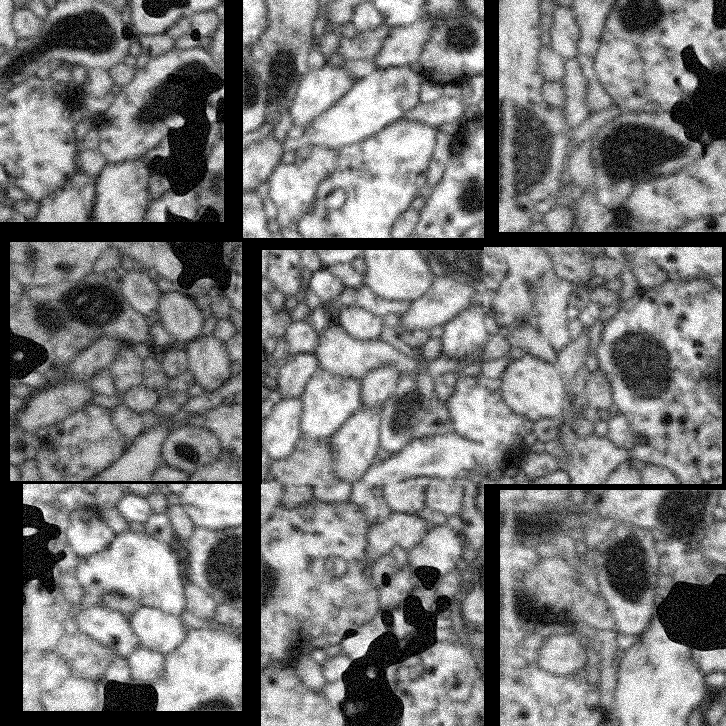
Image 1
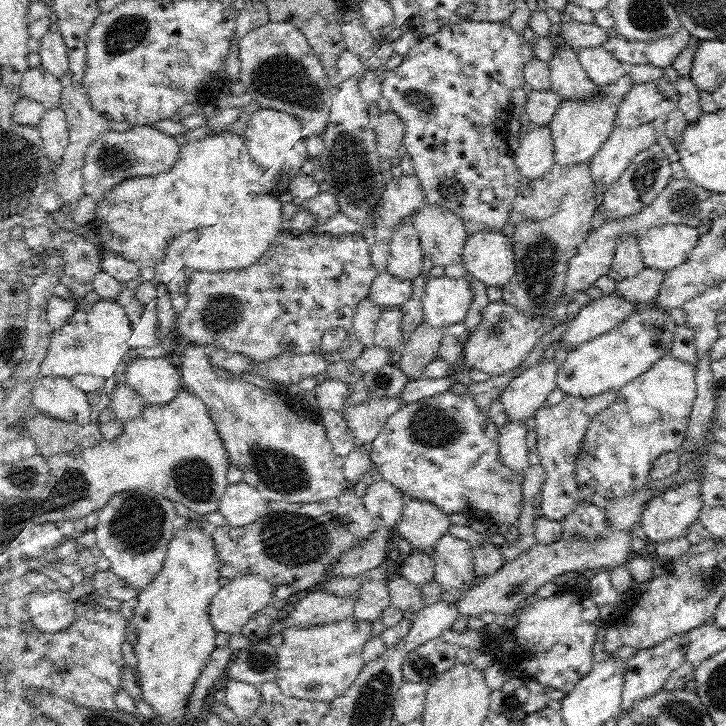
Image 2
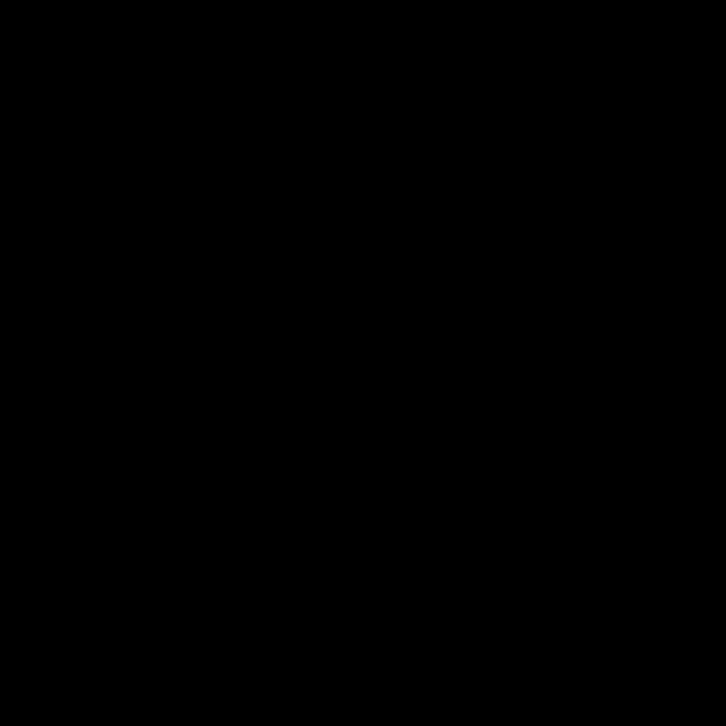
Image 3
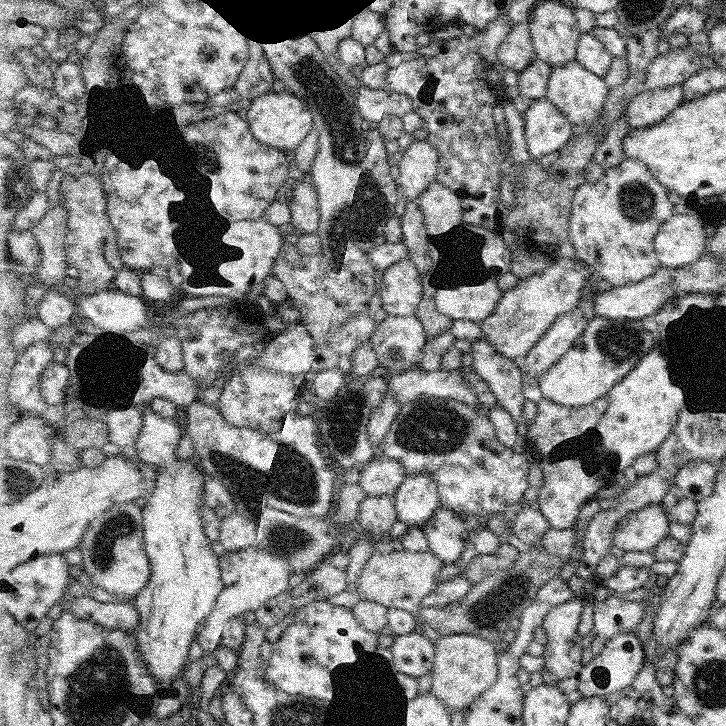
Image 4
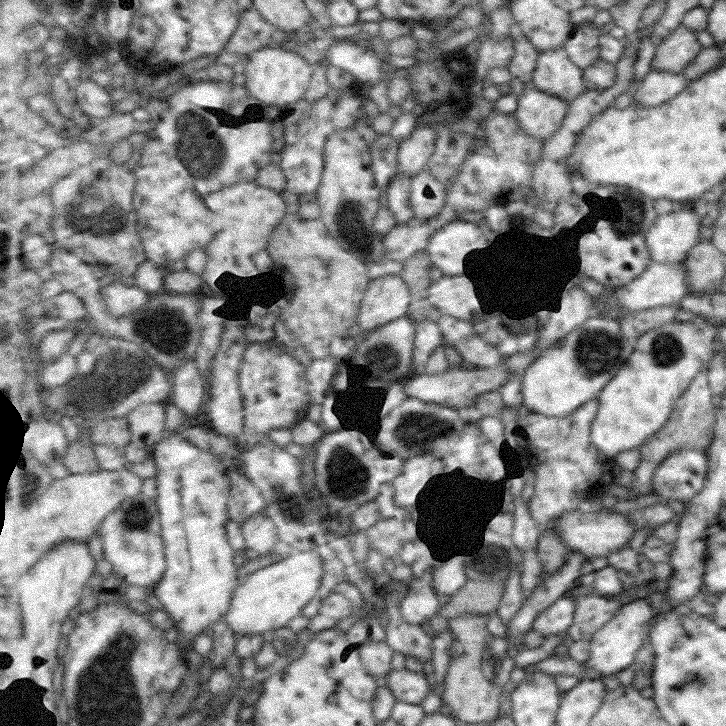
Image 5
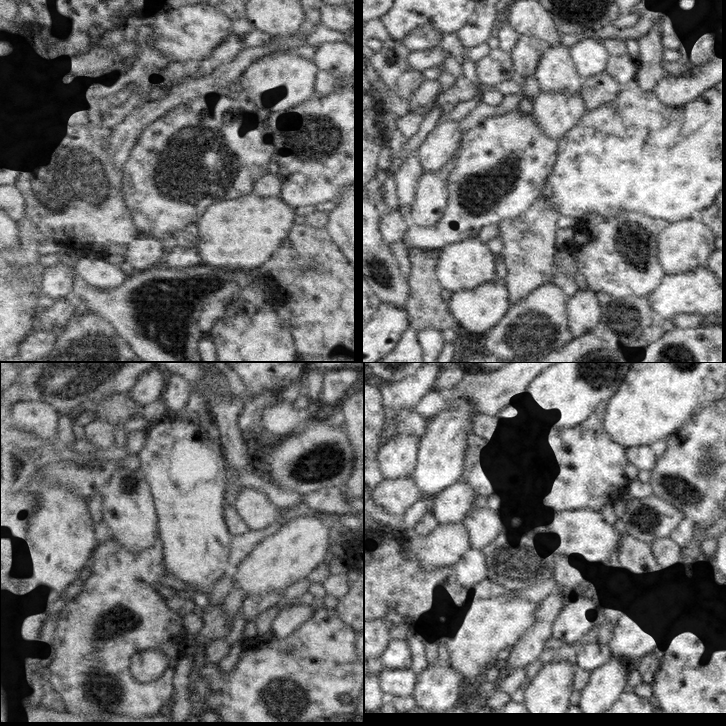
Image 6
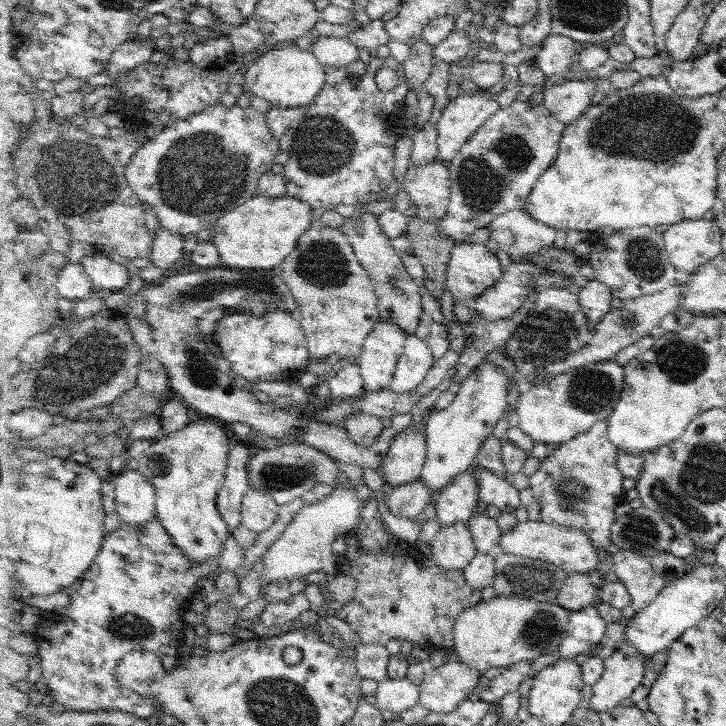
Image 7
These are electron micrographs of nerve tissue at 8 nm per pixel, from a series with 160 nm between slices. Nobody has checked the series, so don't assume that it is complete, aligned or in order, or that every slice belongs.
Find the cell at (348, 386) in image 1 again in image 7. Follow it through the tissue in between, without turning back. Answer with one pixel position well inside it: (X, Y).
(558, 52)

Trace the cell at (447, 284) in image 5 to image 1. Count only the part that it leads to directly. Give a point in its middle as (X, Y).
(442, 549)

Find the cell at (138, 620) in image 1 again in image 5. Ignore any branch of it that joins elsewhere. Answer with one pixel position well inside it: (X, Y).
(193, 487)

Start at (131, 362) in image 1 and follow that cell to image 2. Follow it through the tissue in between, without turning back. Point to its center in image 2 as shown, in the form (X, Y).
(375, 597)

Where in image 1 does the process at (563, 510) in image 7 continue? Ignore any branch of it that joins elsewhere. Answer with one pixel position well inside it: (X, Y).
(294, 188)

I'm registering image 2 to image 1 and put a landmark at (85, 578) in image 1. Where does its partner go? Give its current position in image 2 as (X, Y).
(46, 355)

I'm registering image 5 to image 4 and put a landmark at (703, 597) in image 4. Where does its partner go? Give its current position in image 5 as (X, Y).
(689, 597)

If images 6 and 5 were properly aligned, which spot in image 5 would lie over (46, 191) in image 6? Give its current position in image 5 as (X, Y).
(64, 210)

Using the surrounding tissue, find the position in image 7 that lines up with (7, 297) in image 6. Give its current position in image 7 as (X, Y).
(16, 300)

